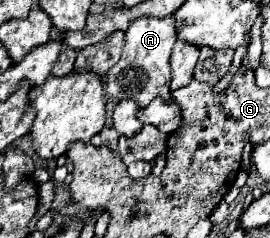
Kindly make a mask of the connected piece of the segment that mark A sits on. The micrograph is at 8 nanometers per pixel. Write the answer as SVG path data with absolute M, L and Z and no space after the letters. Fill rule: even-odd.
M172 16L164 18L140 18L130 24L126 30L126 44L122 50L122 58L118 64L110 68L106 74L106 94L112 100L124 100L130 98L138 106L146 106L152 98L162 98L172 102L168 80L170 78L170 54L172 46L176 42L176 28Z

